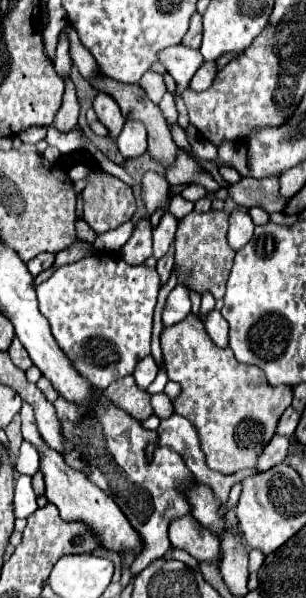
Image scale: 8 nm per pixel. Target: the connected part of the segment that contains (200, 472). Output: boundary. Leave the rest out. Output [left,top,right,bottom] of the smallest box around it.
[158,413,250,505]

